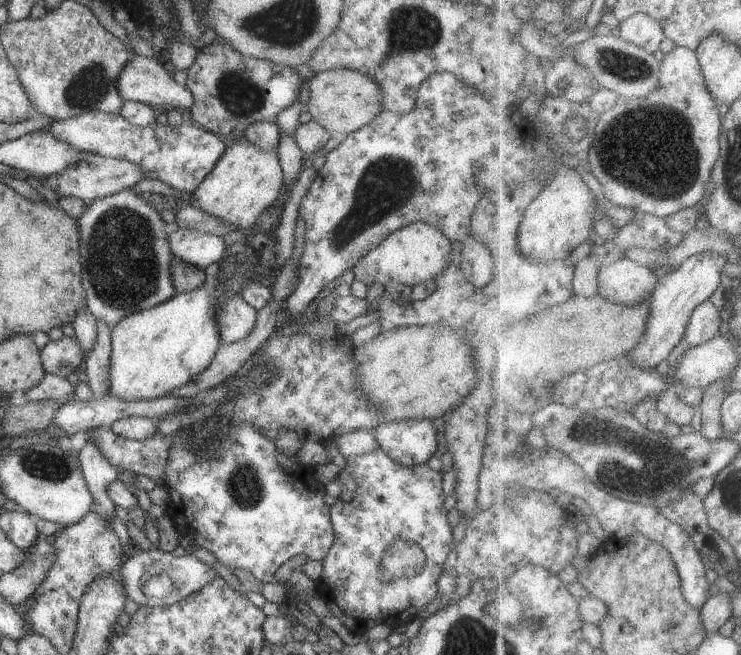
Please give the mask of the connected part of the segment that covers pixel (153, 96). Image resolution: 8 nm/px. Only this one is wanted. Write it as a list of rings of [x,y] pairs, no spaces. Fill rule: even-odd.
[[[143,55],[132,56],[125,64],[124,70],[120,72],[120,78],[116,80],[118,94],[125,101],[136,101],[151,107],[168,106],[168,109],[190,108],[193,105],[193,93],[188,90],[186,85],[176,83],[172,74],[166,71],[163,59],[145,57]]]

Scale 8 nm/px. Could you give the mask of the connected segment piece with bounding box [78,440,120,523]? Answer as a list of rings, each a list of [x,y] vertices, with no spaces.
[[[87,440],[86,445],[78,454],[80,468],[86,479],[88,488],[92,493],[94,504],[96,504],[96,514],[108,523],[116,515],[116,505],[108,498],[108,486],[119,478],[119,468],[112,466],[108,458],[96,448],[92,440]]]

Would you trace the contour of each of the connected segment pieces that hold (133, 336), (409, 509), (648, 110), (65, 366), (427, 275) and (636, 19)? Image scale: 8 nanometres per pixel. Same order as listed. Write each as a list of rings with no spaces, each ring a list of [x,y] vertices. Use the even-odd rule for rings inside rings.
[[[245,258],[239,259],[239,262],[221,268],[220,276],[216,279],[214,286],[204,286],[192,292],[176,293],[176,296],[170,298],[168,302],[132,313],[111,328],[108,397],[127,401],[167,397],[170,392],[188,384],[190,380],[208,368],[217,348],[222,343],[220,332],[218,332],[218,322],[216,322],[216,310],[220,306],[218,292],[224,290],[224,294],[236,296],[242,290],[242,286],[250,282],[250,276],[257,275],[253,272],[251,265],[246,266]]]
[[[380,447],[376,448],[374,452],[369,452],[362,456],[350,456],[346,462],[346,467],[339,470],[338,477],[340,478],[340,482],[344,484],[343,491],[338,498],[337,505],[329,509],[334,529],[334,542],[332,542],[328,554],[321,560],[322,572],[320,577],[315,580],[316,594],[322,597],[322,600],[326,602],[326,606],[330,608],[330,612],[344,624],[347,630],[354,635],[359,634],[364,636],[365,632],[371,626],[375,624],[388,624],[388,622],[392,622],[395,618],[399,617],[400,614],[404,614],[404,612],[408,611],[408,608],[412,608],[412,610],[424,609],[428,602],[432,602],[434,598],[439,596],[437,591],[438,578],[440,578],[440,574],[442,574],[444,570],[443,564],[446,562],[449,552],[453,549],[452,525],[450,524],[451,515],[444,509],[444,499],[446,496],[444,494],[444,488],[442,488],[442,474],[430,469],[426,463],[413,466],[412,468],[409,466],[400,466],[400,464],[392,460],[390,456],[386,456],[386,454],[380,450]],[[396,540],[406,540],[421,546],[425,552],[426,566],[420,574],[414,574],[412,577],[402,577],[391,581],[387,578],[386,582],[382,582],[382,580],[380,580],[380,570],[378,570],[380,564],[382,564],[382,554],[384,554],[384,550],[386,550],[390,544],[394,544]]]
[[[677,45],[663,60],[658,90],[644,98],[619,96],[616,105],[602,113],[596,140],[588,154],[587,168],[603,185],[602,195],[608,196],[608,200],[614,204],[629,207],[642,214],[655,214],[666,220],[668,216],[685,208],[695,207],[706,196],[716,165],[723,155],[723,119],[721,104],[708,88],[699,52]]]
[[[75,336],[50,340],[42,350],[39,350],[44,370],[61,377],[67,377],[78,370],[80,362],[84,360],[84,352]]]
[[[414,222],[399,228],[385,237],[380,244],[360,259],[352,272],[355,280],[364,281],[364,284],[382,284],[385,286],[390,280],[414,287],[420,282],[436,278],[452,262],[453,246],[443,232],[432,225],[423,222]]]
[[[640,12],[631,19],[622,21],[621,36],[656,54],[662,48],[662,42],[664,42],[667,34],[664,26],[654,17]]]

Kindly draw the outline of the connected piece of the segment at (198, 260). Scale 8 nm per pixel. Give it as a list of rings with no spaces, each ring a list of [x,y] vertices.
[[[177,227],[169,234],[169,247],[174,257],[202,270],[227,251],[221,236]]]

